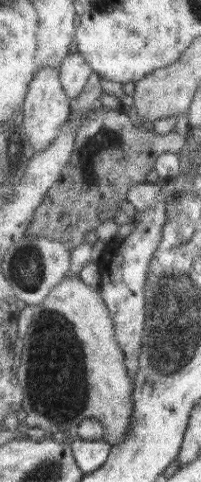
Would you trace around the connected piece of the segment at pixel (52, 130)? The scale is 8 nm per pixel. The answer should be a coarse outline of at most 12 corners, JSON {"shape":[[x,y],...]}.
{"shape":[[61,69],[41,70],[24,125],[37,153],[63,135],[72,97]]}

